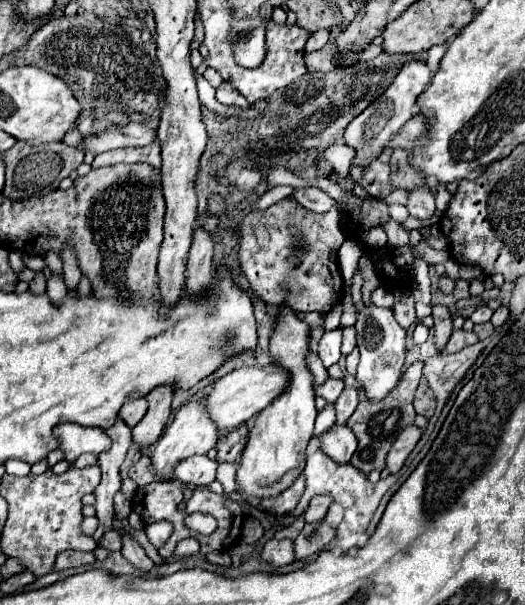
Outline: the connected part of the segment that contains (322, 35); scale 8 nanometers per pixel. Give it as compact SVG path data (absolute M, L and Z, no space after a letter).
M316 30L310 38L308 38L308 42L306 42L306 52L312 52L312 50L318 50L318 48L322 48L326 42L328 42L328 30Z

